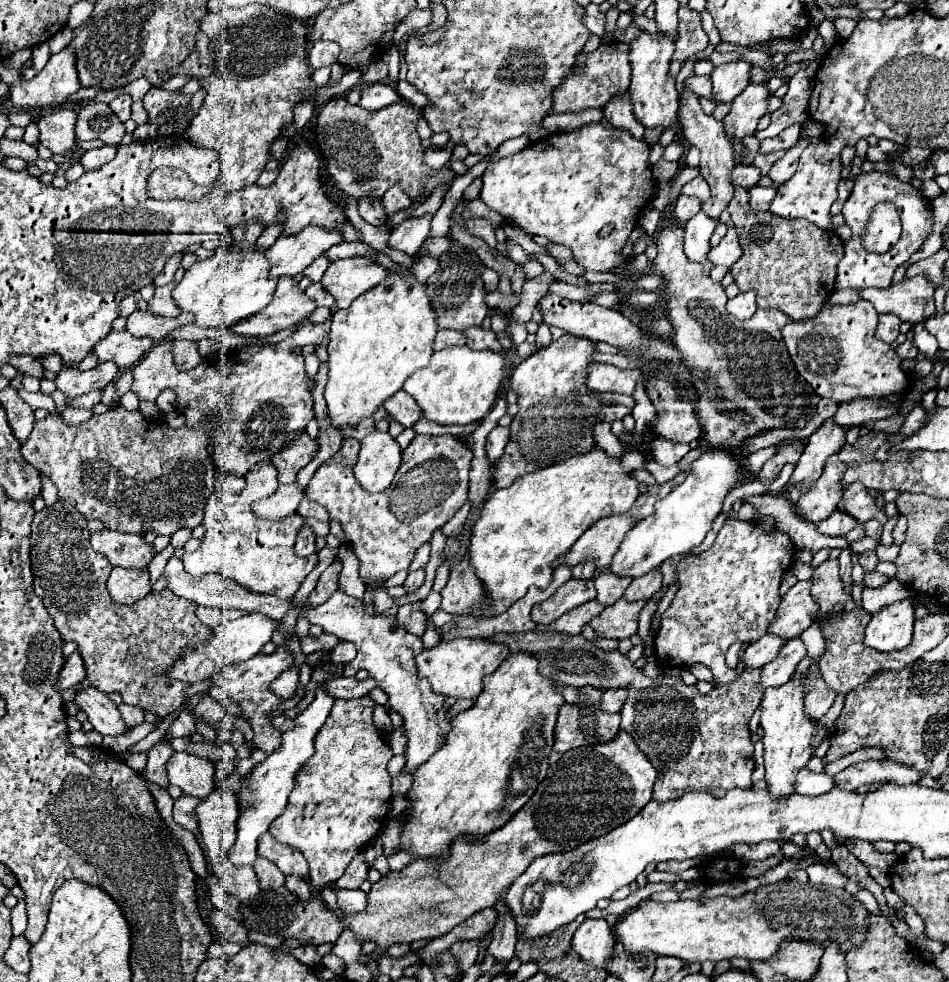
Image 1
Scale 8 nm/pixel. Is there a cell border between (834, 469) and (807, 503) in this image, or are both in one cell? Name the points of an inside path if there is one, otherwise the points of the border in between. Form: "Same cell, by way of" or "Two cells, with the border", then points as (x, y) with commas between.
Same cell, by way of (822, 488)

